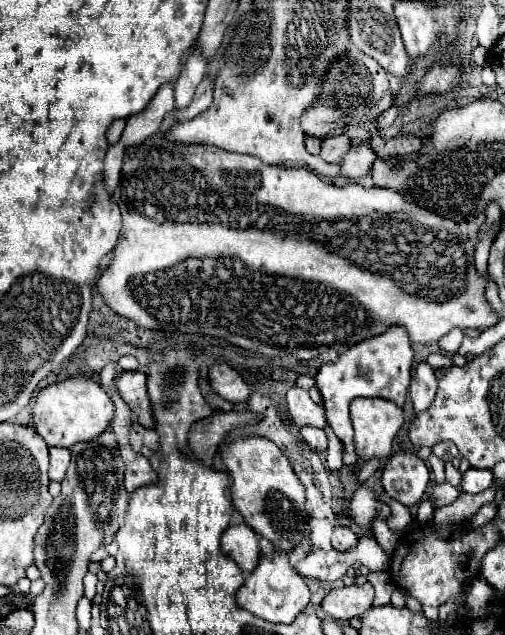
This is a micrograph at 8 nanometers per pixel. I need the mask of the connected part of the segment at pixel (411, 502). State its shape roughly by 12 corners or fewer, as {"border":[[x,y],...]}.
{"border":[[395,454],[383,470],[385,492],[407,508],[423,500],[427,464]]}

